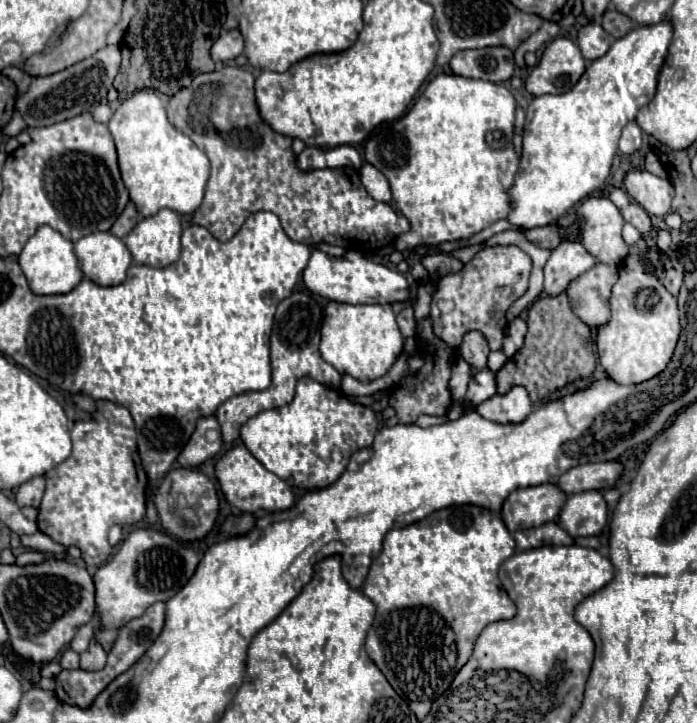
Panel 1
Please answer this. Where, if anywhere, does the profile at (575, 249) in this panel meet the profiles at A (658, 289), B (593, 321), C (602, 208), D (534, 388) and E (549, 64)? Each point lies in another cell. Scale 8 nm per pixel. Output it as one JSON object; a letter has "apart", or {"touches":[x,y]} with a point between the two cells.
{"A":"apart","B":{"touches":[579,276]},"C":{"touches":[587,251]},"D":{"touches":[553,296]},"E":"apart"}

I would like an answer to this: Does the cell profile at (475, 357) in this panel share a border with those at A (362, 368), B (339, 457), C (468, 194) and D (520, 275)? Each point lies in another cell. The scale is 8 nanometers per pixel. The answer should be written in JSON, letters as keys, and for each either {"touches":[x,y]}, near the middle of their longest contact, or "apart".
{"A":"apart","B":"apart","C":"apart","D":{"touches":[481,334]}}

